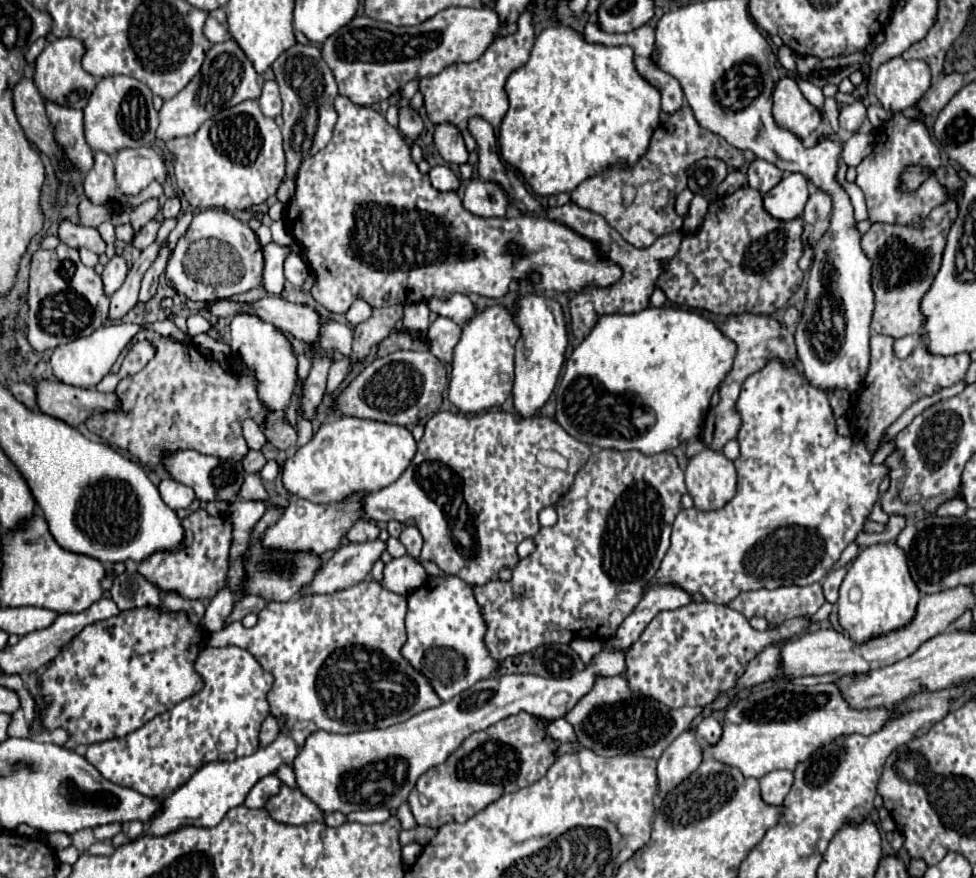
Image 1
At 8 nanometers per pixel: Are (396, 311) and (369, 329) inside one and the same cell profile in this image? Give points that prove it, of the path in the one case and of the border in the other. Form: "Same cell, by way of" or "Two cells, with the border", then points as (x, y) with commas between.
Same cell, by way of (383, 315)

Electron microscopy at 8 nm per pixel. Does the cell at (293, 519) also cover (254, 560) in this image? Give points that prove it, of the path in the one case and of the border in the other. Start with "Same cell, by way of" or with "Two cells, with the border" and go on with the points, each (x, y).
Two cells, with the border (285, 509), (278, 522), (264, 532), (264, 535), (261, 537), (261, 545), (264, 545), (267, 549), (287, 550), (289, 552), (303, 550)

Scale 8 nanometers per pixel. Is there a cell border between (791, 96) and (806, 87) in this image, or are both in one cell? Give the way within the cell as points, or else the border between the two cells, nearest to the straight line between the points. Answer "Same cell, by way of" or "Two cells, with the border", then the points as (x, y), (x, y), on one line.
Two cells, with the border (797, 81), (806, 100), (812, 106), (815, 106), (821, 115)

